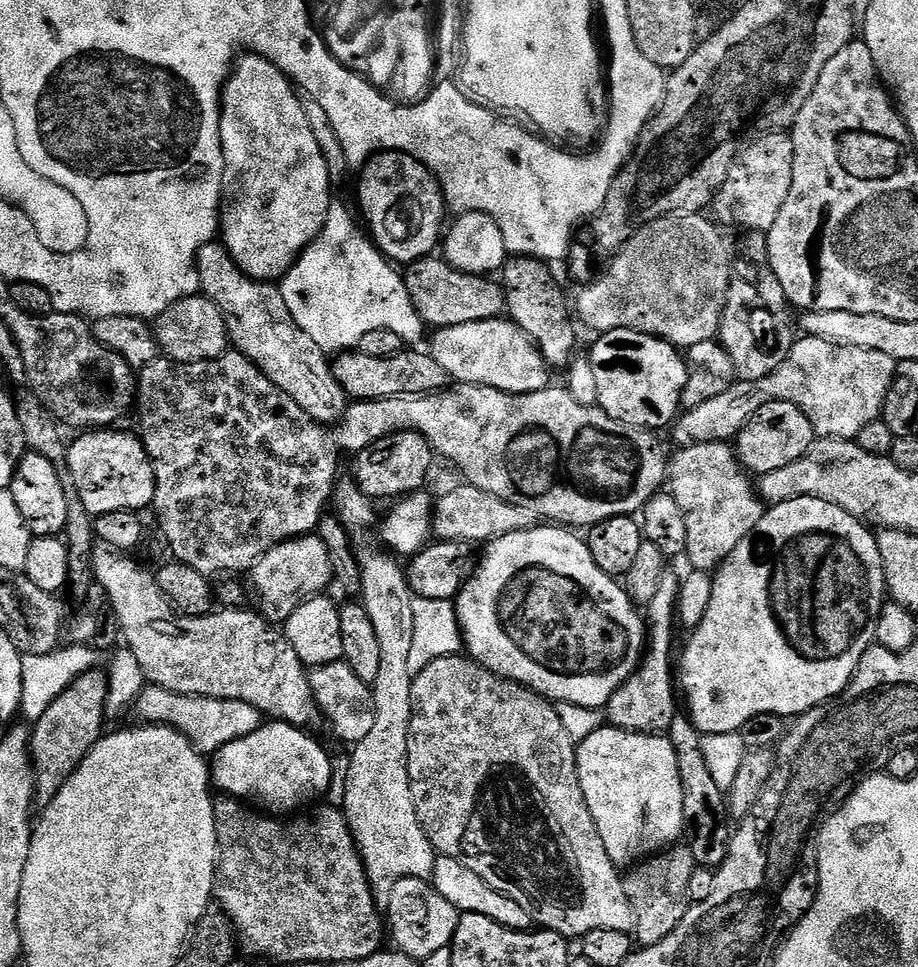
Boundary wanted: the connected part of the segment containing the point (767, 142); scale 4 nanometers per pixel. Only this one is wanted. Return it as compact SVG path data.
M787 131L769 132L753 139L747 146L741 147L736 161L730 166L726 182L716 195L715 219L721 225L733 224L739 230L768 232L774 222L778 222L778 214L786 202L786 194L790 194L793 178L794 146Z

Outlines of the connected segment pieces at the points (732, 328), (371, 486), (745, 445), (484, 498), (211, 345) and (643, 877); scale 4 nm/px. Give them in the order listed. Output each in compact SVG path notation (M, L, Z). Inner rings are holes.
M734 278L728 287L727 306L721 324L720 341L735 364L740 380L754 381L768 376L785 361L796 341L795 331L772 311L761 306L759 290L750 282Z
M396 432L364 448L357 453L355 460L354 482L373 501L380 502L384 498L396 500L421 491L425 487L424 480L436 456L424 436L416 432Z
M768 400L762 410L758 410L746 422L746 426L734 438L736 459L744 465L749 473L757 477L782 470L790 462L798 462L816 443L818 437L810 418L794 406L794 402L785 400Z
M464 482L461 485L461 488L452 488L441 500L435 501L432 513L432 532L436 540L464 540L473 546L484 546L506 534L537 527L538 517L530 510L526 510L522 506L514 506L486 490L478 490L473 484Z
M203 294L182 298L171 304L161 316L155 317L154 331L161 353L178 364L216 360L230 348L224 315L218 310L216 303Z
M669 846L663 852L637 863L623 877L626 898L630 898L632 909L636 911L634 940L637 945L660 944L662 938L669 936L680 925L690 907L688 891L697 867L689 847Z

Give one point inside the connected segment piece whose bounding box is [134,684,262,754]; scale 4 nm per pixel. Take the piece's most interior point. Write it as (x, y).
(209, 724)

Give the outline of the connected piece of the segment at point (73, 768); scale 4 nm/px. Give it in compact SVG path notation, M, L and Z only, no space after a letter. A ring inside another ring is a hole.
M93 670L74 680L66 691L60 692L46 714L38 718L30 728L30 755L32 771L36 777L34 800L46 806L56 797L58 790L66 786L68 779L78 770L80 763L90 750L105 735L104 720L108 710L108 673Z

